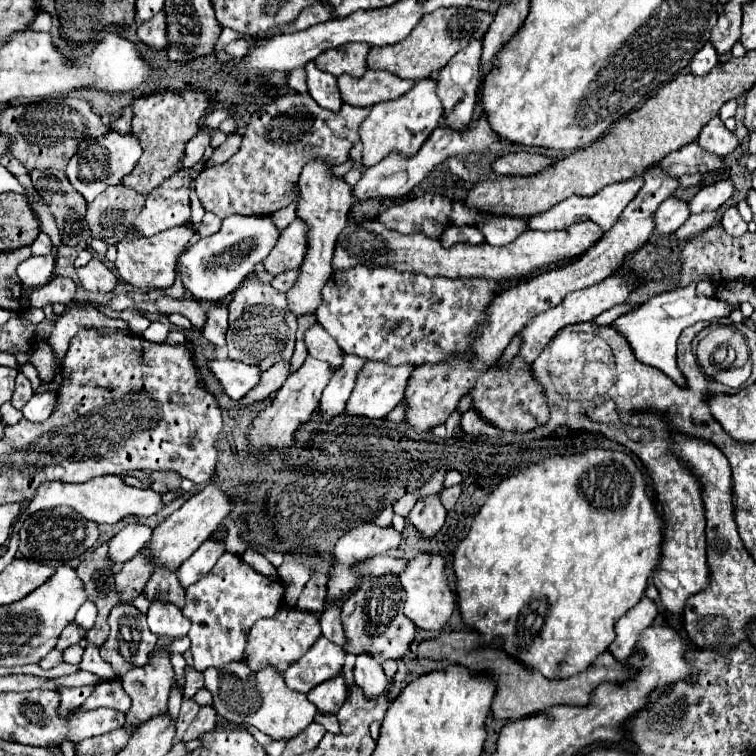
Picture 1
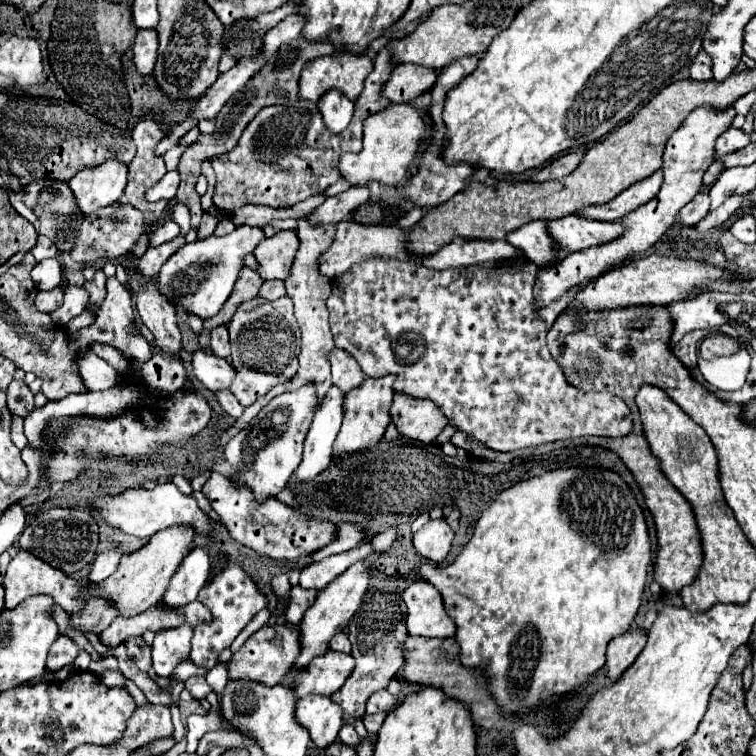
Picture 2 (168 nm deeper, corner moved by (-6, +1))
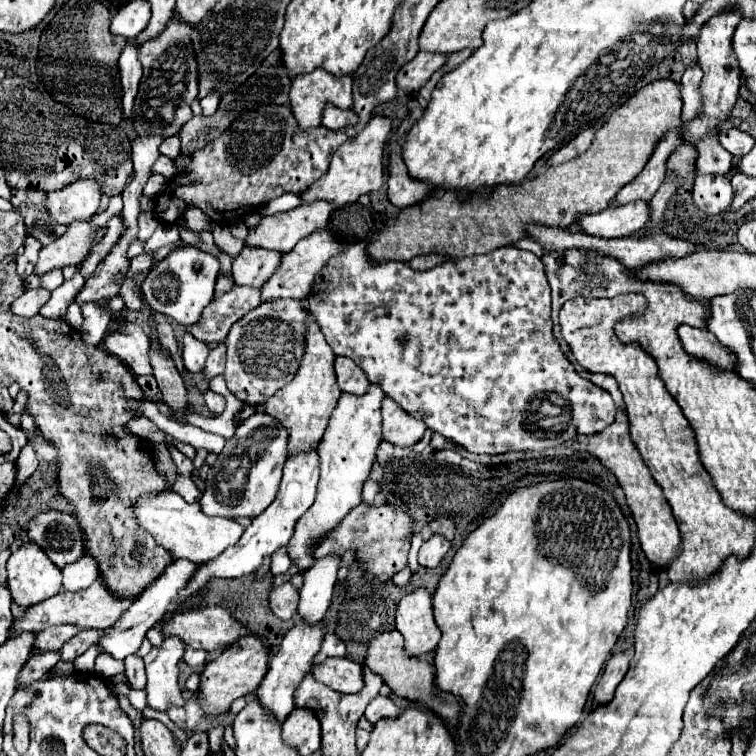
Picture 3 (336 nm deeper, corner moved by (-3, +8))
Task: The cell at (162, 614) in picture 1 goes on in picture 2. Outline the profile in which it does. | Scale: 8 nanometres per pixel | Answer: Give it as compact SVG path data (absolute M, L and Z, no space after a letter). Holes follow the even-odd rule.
M183 623L179 627L161 629L155 633L153 641L153 669L161 677L171 677L179 659L187 657L191 651L193 627Z

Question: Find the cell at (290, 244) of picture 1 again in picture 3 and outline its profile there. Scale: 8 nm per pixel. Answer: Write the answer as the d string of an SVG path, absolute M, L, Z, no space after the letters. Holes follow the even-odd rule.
M244 248L232 260L232 282L236 286L250 286L260 288L274 268L278 268L278 260L282 258L280 252L266 252L262 248Z

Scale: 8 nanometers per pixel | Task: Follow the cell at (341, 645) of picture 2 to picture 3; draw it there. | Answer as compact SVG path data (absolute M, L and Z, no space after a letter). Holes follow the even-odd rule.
M326 634L322 648L318 650L318 656L312 660L312 666L320 666L326 658L342 658L346 654L346 644L336 634Z

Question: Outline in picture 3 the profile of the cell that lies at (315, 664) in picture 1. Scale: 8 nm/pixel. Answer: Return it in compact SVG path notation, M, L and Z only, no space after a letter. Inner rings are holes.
M348 658L326 660L322 668L312 670L312 676L340 694L356 694L364 688L362 664L356 664Z

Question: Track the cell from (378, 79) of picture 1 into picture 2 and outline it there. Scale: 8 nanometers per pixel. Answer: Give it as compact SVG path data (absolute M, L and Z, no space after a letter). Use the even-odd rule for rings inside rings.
M397 65L385 81L381 95L391 103L403 103L429 91L437 79L437 71L427 67Z

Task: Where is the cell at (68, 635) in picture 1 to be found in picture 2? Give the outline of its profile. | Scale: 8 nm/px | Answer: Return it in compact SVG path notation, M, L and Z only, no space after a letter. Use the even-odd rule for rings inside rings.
M61 635L61 637L53 643L53 647L49 649L47 669L57 671L57 669L61 669L61 667L65 667L65 665L71 665L71 663L75 661L77 653L79 653L77 643L75 643L71 637Z

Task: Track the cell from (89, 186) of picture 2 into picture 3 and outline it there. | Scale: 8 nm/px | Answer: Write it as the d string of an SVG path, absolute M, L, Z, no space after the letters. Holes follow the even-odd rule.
M78 180L58 192L46 196L46 210L56 224L70 226L76 220L90 218L98 204L102 192L92 180Z

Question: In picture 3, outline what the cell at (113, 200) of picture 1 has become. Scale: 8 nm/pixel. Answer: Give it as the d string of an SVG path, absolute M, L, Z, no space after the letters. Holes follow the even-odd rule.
M88 222L72 224L64 236L60 236L58 240L54 240L48 246L42 246L40 256L34 264L34 274L40 276L54 268L64 268L68 264L82 262L88 252L88 246L92 242L94 230L96 228L90 226Z

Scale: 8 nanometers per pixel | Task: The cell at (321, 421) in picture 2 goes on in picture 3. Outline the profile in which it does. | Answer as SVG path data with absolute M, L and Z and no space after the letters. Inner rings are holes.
M316 448L310 450L310 452L304 452L304 454L298 454L298 456L292 456L286 464L284 464L284 474L282 474L282 482L280 482L280 488L278 488L278 494L274 498L274 502L260 514L252 520L252 524L244 530L240 542L228 550L224 550L220 556L216 556L214 560L198 566L198 570L192 574L192 578L188 580L186 588L182 588L178 592L178 598L170 604L170 608L166 610L164 618L160 622L156 622L150 632L146 634L146 638L150 640L152 646L160 646L162 640L164 640L164 634L162 634L162 624L166 620L170 620L176 610L180 608L182 602L186 602L186 598L190 598L192 594L196 594L198 590L202 590L204 586L208 586L208 582L212 578L240 578L240 576L246 576L246 574L252 574L258 564L262 564L264 556L272 556L276 548L280 546L286 546L290 536L294 534L294 524L298 522L298 518L310 508L310 504L314 502L314 494L316 494L316 482L318 482L318 456L316 456Z

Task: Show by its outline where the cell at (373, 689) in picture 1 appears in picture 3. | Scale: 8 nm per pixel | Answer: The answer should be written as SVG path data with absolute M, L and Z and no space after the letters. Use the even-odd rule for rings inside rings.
M376 696L368 706L366 706L366 712L364 712L364 716L366 716L366 720L370 722L370 724L376 724L376 722L380 722L380 720L384 720L384 718L396 718L400 714L400 710L396 708L396 704L390 700L390 698L386 698L386 696Z

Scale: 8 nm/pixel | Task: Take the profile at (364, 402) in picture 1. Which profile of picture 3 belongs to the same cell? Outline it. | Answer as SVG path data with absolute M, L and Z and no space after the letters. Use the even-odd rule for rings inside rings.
M370 384L364 396L354 396L354 394L344 392L330 416L324 438L318 444L320 480L318 480L316 500L306 510L306 514L298 520L296 532L290 538L290 544L286 544L290 562L298 566L300 572L308 570L316 562L312 554L314 544L318 544L318 540L326 538L332 530L336 530L342 524L344 516L362 502L362 484L370 474L370 468L374 464L374 452L378 444L382 442L380 438L382 398L384 394L376 384Z

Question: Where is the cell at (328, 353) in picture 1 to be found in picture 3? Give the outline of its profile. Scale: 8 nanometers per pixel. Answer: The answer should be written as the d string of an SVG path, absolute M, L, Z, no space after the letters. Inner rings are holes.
M336 358L334 366L336 366L338 386L340 386L342 392L356 394L356 396L366 394L370 382L368 382L366 374L362 372L362 368L356 366L354 360L350 360L350 358Z

